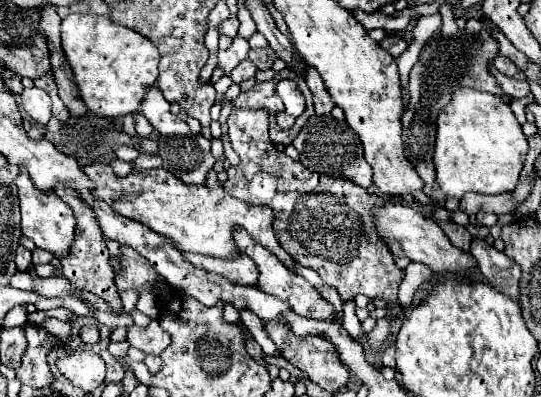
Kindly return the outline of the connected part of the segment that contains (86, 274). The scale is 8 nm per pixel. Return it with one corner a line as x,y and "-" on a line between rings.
59,183
55,187
55,193
65,201
69,203
69,207
73,209
73,215
77,219
77,227
75,227
75,239
69,247
69,255
65,259
61,259
61,269
63,269
63,275
71,281
73,287
77,289
87,289
87,291
93,291
97,295
101,295
111,307
113,311
119,315
123,313
123,307
121,307
121,299
119,299
119,293
117,293
117,287
113,283
113,267
109,265
109,249
107,249
107,237
103,235
101,231
101,225
97,221
97,215
95,211
85,203
85,199
73,189
73,187
67,187
63,183

